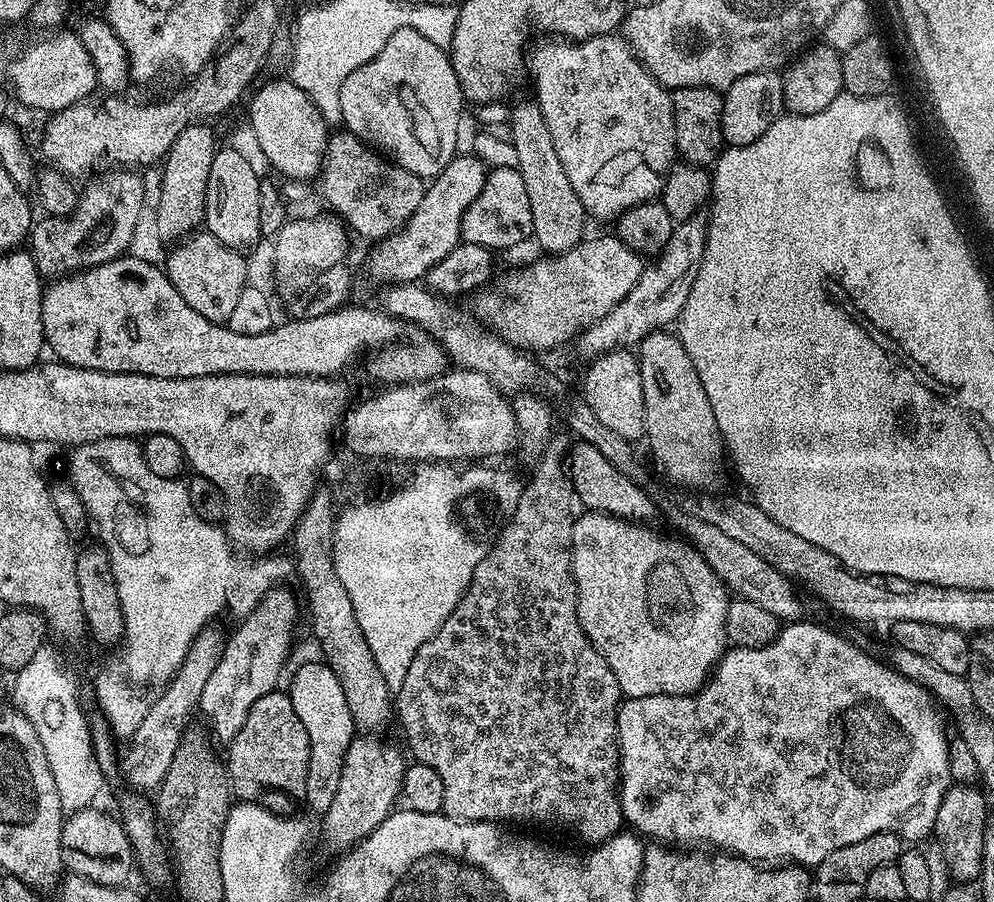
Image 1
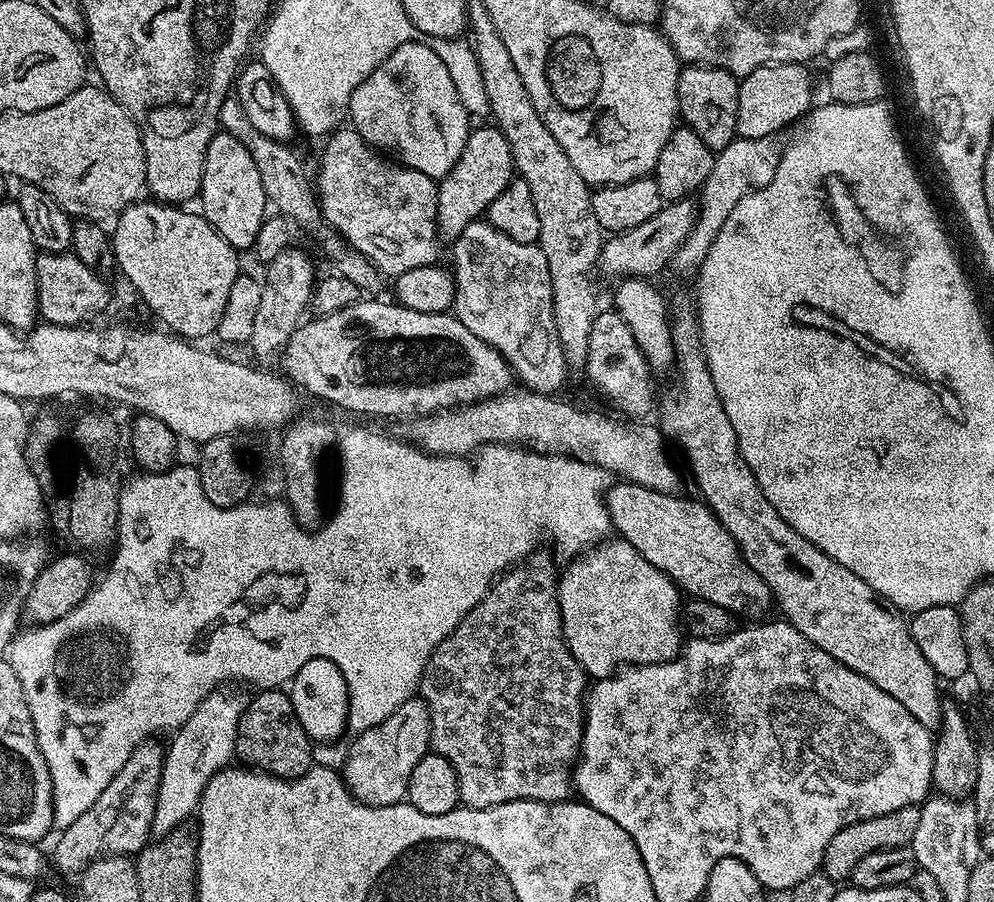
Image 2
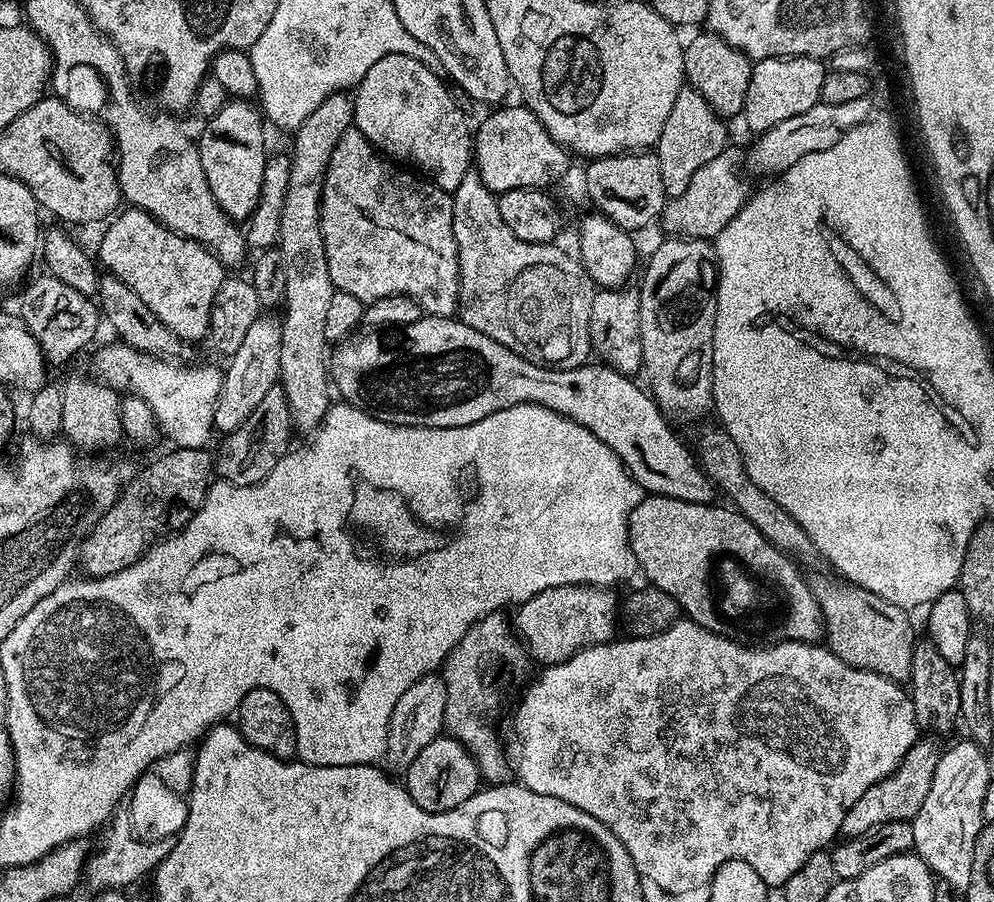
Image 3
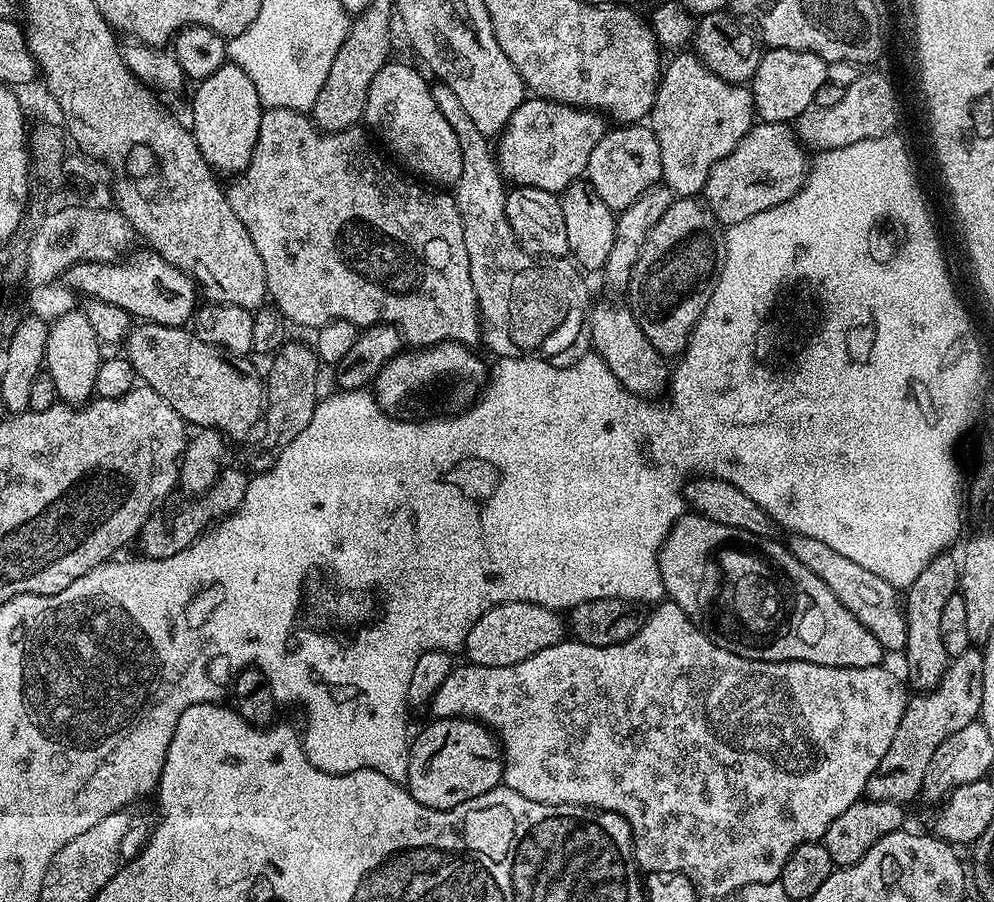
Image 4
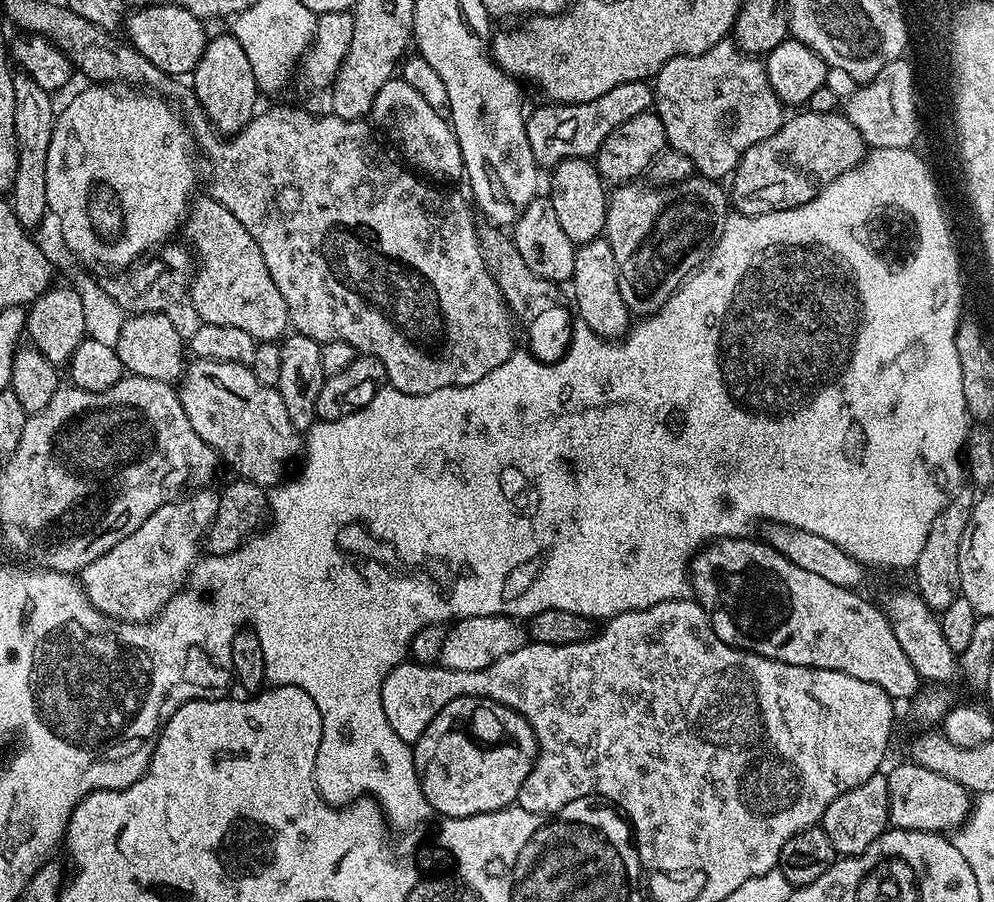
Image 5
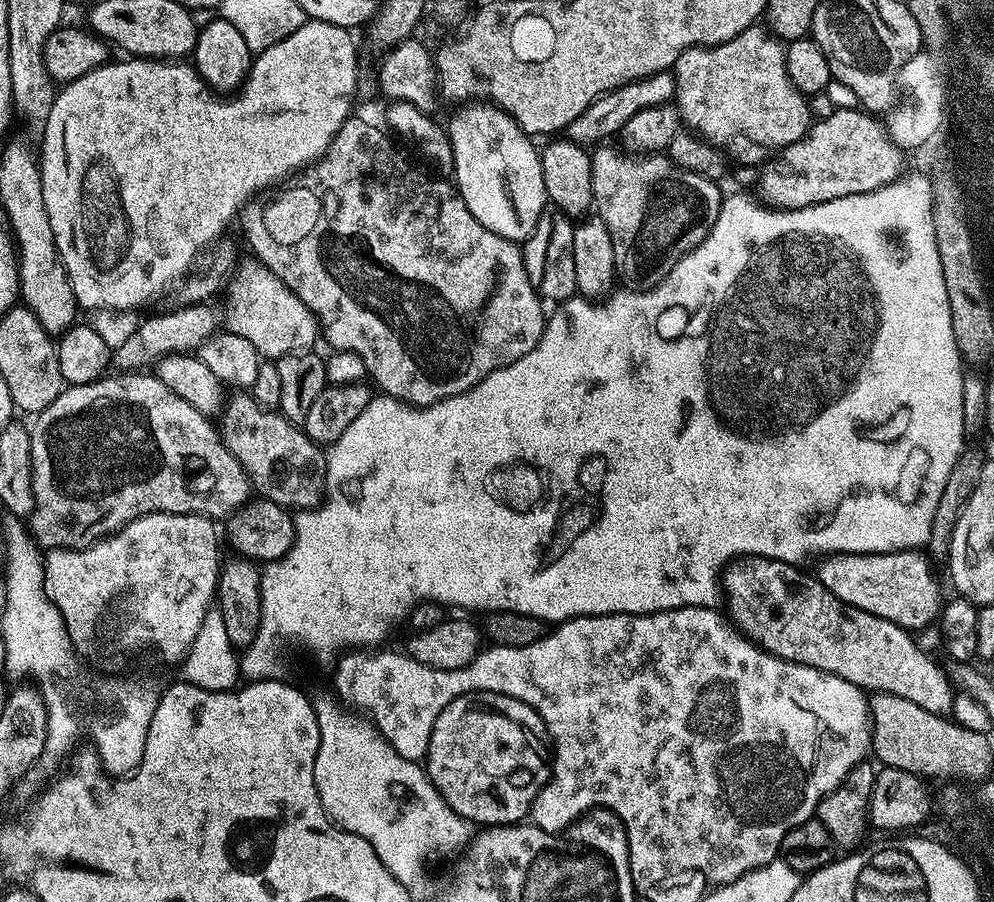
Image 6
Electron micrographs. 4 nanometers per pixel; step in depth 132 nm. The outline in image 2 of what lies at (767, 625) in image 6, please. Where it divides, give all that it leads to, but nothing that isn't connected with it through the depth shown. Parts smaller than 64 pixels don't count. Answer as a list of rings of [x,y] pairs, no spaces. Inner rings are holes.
[[[616,482],[605,492],[604,501],[619,539],[630,542],[650,566],[669,576],[681,593],[714,602],[714,606],[722,606],[737,618],[763,617],[760,615],[774,604],[770,586],[750,570],[736,540],[730,538],[726,526],[703,499],[687,500],[686,496],[658,494],[658,490],[646,486]]]

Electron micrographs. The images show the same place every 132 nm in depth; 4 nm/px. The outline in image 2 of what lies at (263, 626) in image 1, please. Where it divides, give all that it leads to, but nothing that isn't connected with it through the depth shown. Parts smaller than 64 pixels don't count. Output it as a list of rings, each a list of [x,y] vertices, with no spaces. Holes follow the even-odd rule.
[[[217,690],[186,718],[181,728],[175,729],[172,741],[167,741],[162,766],[162,778],[158,782],[156,809],[152,819],[152,836],[159,838],[181,827],[184,820],[193,819],[200,807],[200,795],[206,790],[210,778],[229,767],[236,756],[238,722],[246,707],[245,697],[236,692]]]

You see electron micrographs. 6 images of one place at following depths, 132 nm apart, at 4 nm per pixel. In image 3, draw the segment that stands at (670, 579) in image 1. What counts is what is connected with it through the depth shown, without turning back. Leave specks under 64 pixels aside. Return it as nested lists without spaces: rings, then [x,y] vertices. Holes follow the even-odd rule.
[[[567,584],[554,586],[534,594],[534,598],[524,601],[515,609],[514,628],[533,661],[541,660],[541,665],[560,664],[578,654],[584,648],[595,644],[606,644],[618,632],[618,596],[612,588],[595,588],[589,584]]]

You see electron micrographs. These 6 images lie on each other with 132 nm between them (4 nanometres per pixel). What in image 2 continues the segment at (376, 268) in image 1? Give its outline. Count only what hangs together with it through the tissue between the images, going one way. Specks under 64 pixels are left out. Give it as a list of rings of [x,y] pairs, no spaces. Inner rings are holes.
[[[496,126],[490,128],[473,127],[466,138],[466,146],[462,146],[462,154],[458,162],[439,181],[436,197],[438,198],[438,214],[436,226],[439,235],[444,238],[460,236],[462,230],[487,213],[490,202],[506,190],[506,186],[514,178],[514,167],[510,142]]]

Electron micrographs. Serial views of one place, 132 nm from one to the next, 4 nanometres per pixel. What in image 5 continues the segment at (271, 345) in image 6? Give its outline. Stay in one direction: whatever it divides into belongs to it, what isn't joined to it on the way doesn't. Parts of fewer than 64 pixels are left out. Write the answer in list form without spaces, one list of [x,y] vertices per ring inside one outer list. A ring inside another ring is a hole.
[[[204,194],[201,200],[200,197],[193,199],[182,232],[186,234],[185,241],[192,242],[191,247],[199,264],[188,289],[188,302],[191,302],[198,316],[196,318],[201,323],[235,326],[238,330],[246,330],[246,334],[258,342],[279,341],[290,328],[286,302],[278,286],[274,286],[274,278],[270,278],[270,270],[266,270],[266,258],[262,258],[262,250],[258,250],[258,242],[250,238],[246,226],[242,226],[242,222],[234,218],[226,206],[212,199],[211,195]]]

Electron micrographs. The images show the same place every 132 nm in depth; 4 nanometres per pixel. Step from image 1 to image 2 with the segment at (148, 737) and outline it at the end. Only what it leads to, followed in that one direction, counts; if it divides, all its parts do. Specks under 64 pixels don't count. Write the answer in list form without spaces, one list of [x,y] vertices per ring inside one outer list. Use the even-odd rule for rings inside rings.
[[[156,738],[143,740],[132,751],[130,758],[126,758],[122,770],[110,778],[110,786],[98,794],[98,802],[94,802],[86,814],[78,814],[78,818],[74,818],[74,822],[59,833],[52,856],[50,852],[50,860],[56,863],[62,875],[79,877],[88,865],[102,856],[128,856],[141,852],[149,843],[166,751],[165,745],[160,742]]]

